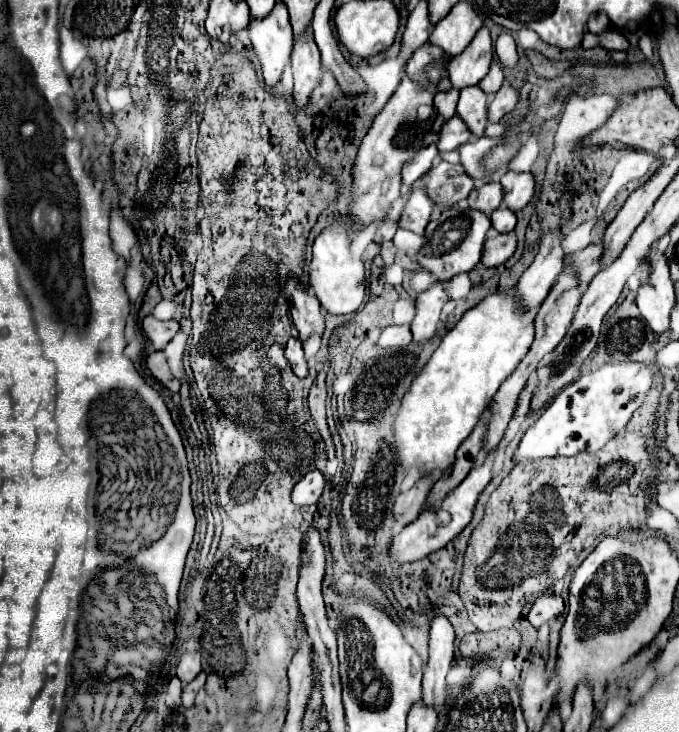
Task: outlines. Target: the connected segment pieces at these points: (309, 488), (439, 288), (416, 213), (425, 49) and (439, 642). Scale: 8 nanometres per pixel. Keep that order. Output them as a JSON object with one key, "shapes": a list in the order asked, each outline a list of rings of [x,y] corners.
{"shapes":[[[[312,470],[294,486],[292,502],[298,506],[318,504],[324,488],[326,488],[326,476],[320,470]]],[[[434,284],[430,290],[422,292],[416,298],[416,316],[410,324],[414,342],[426,342],[434,336],[436,326],[440,322],[440,312],[442,306],[448,302],[450,298],[444,292],[442,284]]],[[[414,188],[412,196],[410,196],[410,200],[408,200],[408,204],[406,204],[404,212],[402,212],[400,228],[412,230],[412,232],[422,236],[426,224],[430,222],[432,208],[434,208],[434,202],[426,194],[426,190],[424,188]]],[[[426,42],[424,46],[420,46],[420,48],[416,48],[412,52],[412,56],[410,56],[408,64],[406,64],[406,74],[412,76],[412,78],[418,78],[420,72],[426,68],[426,64],[430,64],[432,60],[438,60],[442,54],[444,52],[442,52],[440,46],[434,46],[434,44]]],[[[438,614],[430,620],[430,652],[428,664],[422,678],[422,696],[424,702],[438,708],[446,702],[448,684],[446,674],[454,656],[454,628],[444,614]]]]}

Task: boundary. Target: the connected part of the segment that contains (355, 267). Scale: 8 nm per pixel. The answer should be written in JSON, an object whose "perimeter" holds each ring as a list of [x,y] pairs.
{"perimeter":[[[342,216],[324,228],[312,246],[314,256],[310,262],[310,286],[314,286],[320,304],[330,314],[352,314],[366,298],[366,270],[364,262],[360,258],[354,258],[350,252],[350,232],[352,220],[348,216]]]}

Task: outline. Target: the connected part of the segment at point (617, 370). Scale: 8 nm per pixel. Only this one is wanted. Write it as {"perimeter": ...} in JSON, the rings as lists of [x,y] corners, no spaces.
{"perimeter":[[[616,362],[606,364],[604,370],[580,376],[576,382],[568,384],[548,404],[544,414],[526,430],[514,452],[516,464],[550,456],[576,456],[584,450],[600,450],[608,440],[624,430],[632,412],[644,402],[644,396],[652,386],[654,372],[654,368],[638,362]]]}

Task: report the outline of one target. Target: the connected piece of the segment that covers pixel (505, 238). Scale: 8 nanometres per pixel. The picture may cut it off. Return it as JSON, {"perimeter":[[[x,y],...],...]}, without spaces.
{"perimeter":[[[496,232],[486,240],[482,264],[488,268],[500,266],[514,254],[514,250],[516,250],[516,234],[514,232],[506,232],[506,234]]]}

